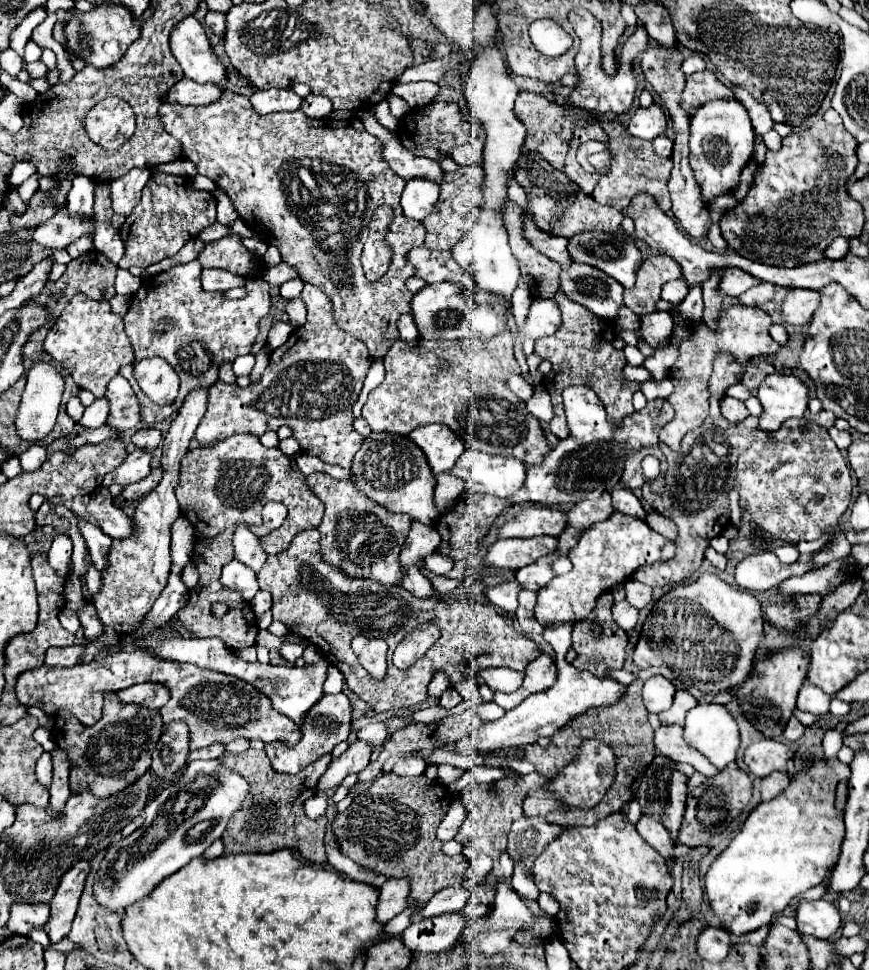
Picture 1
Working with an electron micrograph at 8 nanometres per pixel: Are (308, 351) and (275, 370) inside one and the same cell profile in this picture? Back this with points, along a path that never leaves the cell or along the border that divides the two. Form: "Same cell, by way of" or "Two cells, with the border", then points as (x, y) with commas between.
Same cell, by way of (292, 360)

